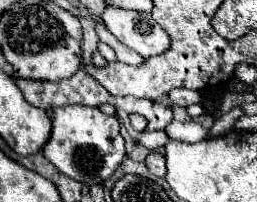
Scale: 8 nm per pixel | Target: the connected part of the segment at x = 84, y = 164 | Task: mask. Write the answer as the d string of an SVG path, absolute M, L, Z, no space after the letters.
M73 104L53 108L51 122L53 130L47 144L43 146L43 156L53 162L65 176L85 184L101 184L123 162L125 146L119 132L119 120L115 116L107 116L99 108Z

